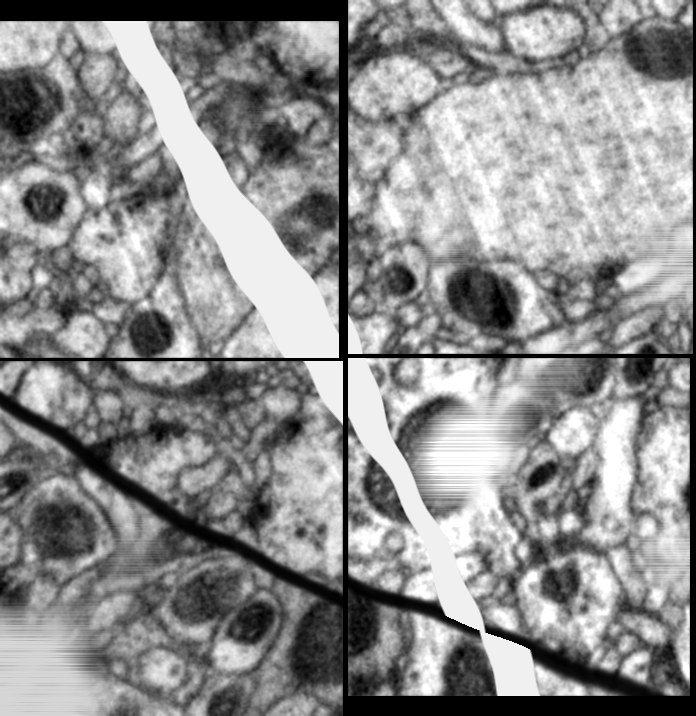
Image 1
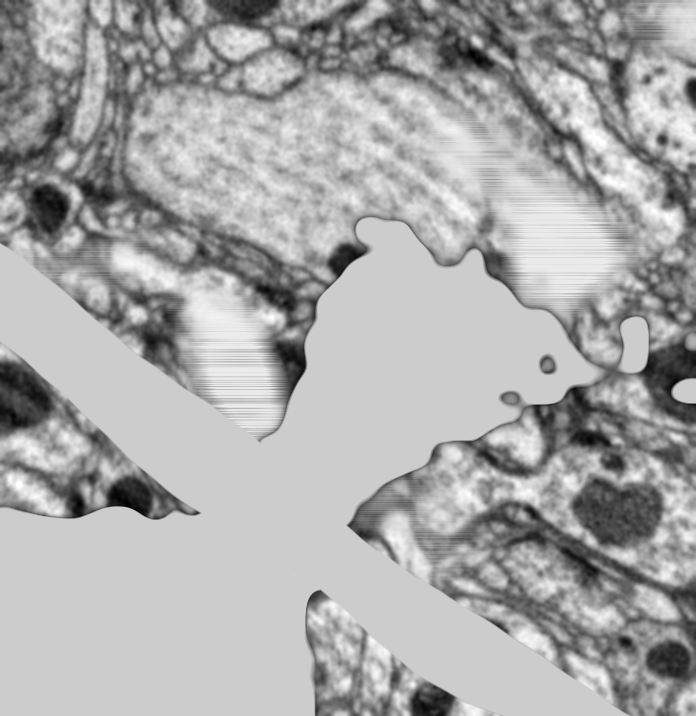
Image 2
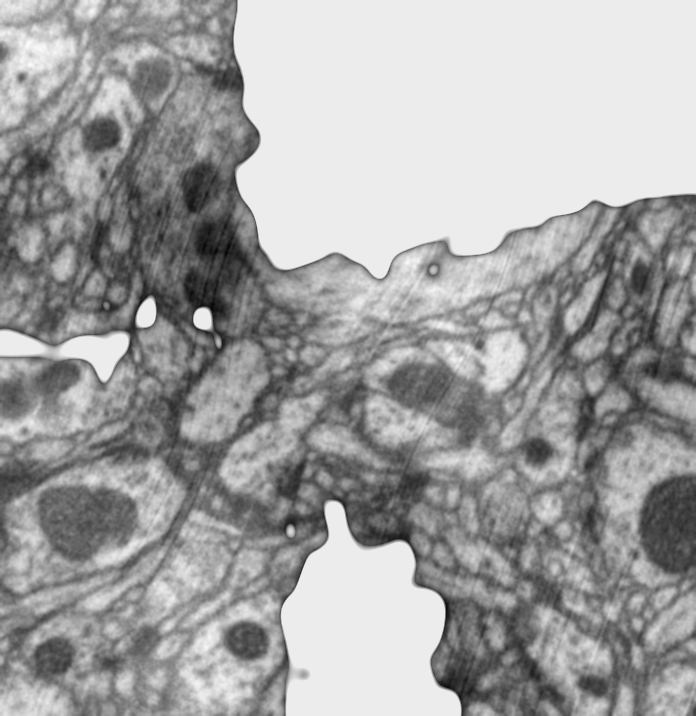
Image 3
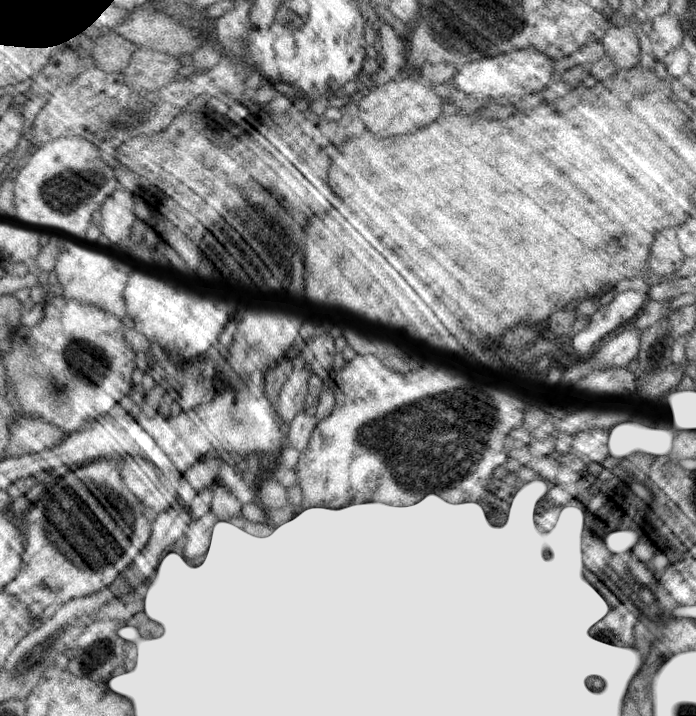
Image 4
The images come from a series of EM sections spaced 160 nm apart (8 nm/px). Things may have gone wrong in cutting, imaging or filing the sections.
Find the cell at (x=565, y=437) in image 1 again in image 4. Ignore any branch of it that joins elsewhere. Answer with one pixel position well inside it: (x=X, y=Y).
(x=592, y=445)

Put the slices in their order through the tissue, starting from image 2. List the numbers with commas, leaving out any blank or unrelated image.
2, 3, 4, 1

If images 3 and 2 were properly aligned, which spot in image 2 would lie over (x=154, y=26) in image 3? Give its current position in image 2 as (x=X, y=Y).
(x=545, y=38)

